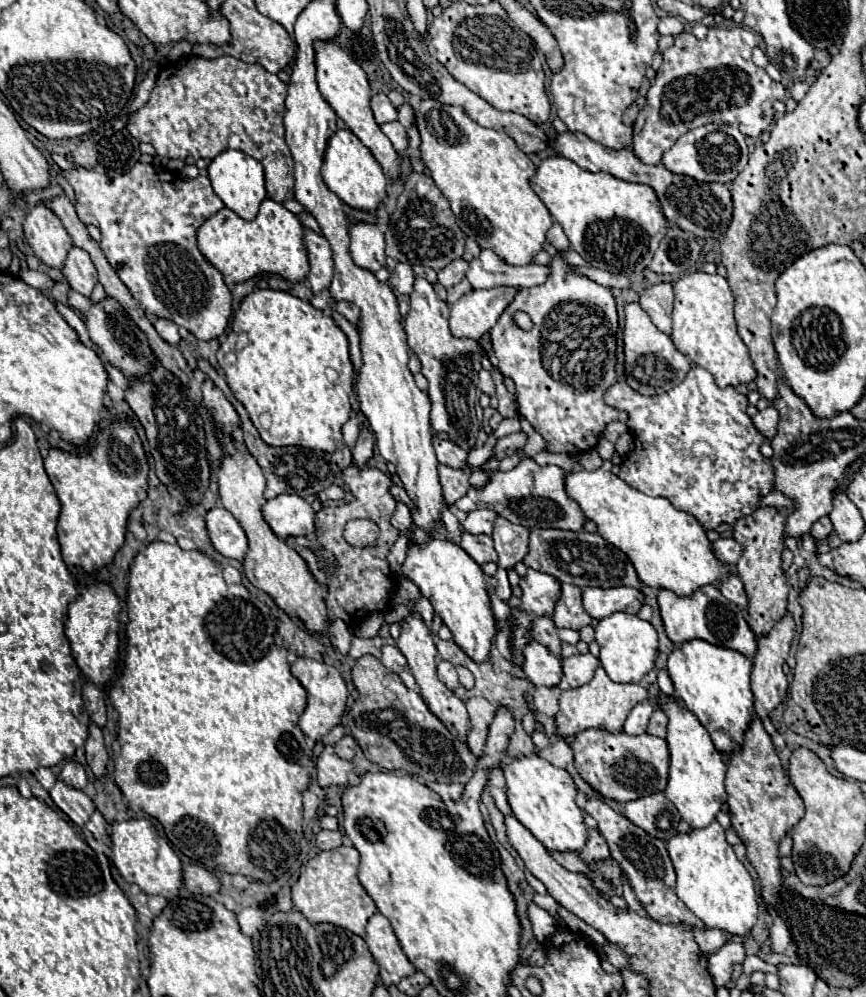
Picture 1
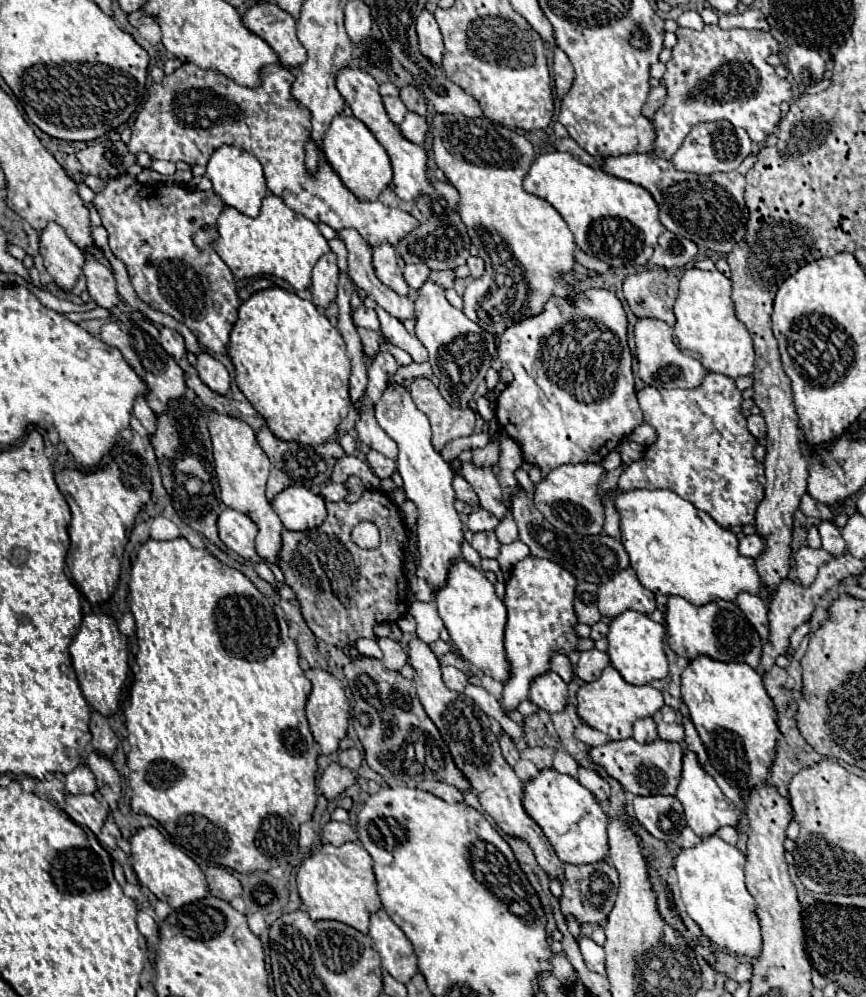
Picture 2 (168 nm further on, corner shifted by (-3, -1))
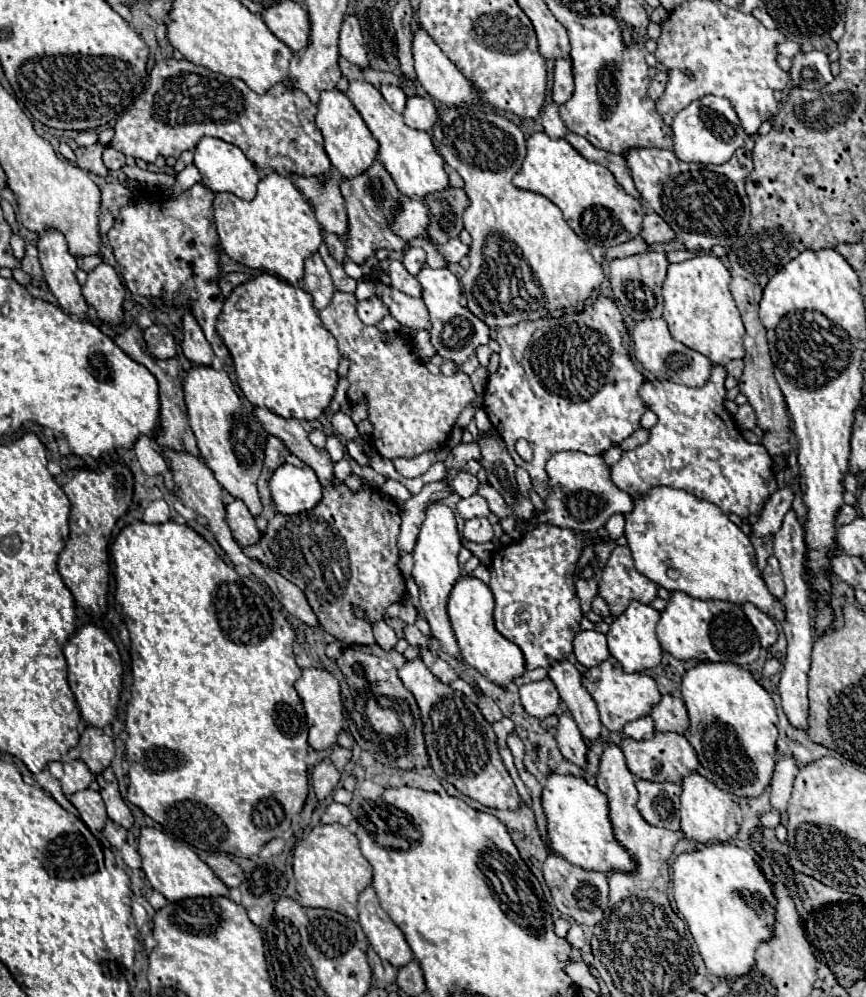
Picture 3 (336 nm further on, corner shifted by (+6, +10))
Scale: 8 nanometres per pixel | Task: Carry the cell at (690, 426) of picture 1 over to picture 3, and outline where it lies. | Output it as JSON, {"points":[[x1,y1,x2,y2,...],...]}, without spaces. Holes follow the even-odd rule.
{"points":[[713,365,711,377,703,387,687,387,687,385,679,385,665,379,645,381,639,389,639,397,657,415,657,423,649,431,647,443,639,445,633,451,623,451,619,463,611,467,611,481,621,491,633,497,645,493,647,489,655,485,667,485,667,487,683,489,699,499,711,501,717,507,721,507,727,515,735,513,741,519,747,519,749,515,759,515,759,511,763,509,763,503,777,491,777,481,771,473,769,453,765,453,763,445,747,443,741,437,731,413,725,409,725,393,727,393,725,377,727,377,725,367]]}

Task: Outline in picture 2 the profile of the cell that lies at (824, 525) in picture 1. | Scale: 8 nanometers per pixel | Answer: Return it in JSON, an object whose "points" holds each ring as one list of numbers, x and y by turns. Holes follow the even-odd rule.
{"points":[[820,522,818,528,820,528,820,536,822,536,822,548,826,552,830,552,834,558,838,558,838,556,848,552,840,530,832,522]]}

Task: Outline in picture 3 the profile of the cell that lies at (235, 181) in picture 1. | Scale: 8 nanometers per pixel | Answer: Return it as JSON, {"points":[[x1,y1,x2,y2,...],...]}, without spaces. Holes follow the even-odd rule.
{"points":[[203,137,195,149,195,167,201,173,201,183,207,185,213,193,233,193,245,201,251,201,257,193,259,183,259,171,257,167,243,155,243,151,231,143,225,143,223,139,215,137]]}

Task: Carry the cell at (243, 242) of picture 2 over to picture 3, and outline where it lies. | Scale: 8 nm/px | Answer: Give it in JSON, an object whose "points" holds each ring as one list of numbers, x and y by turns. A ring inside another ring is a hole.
{"points":[[269,173,259,181,253,201,239,199,233,193,215,193,213,211,221,249,233,261,245,267,269,271,291,285,301,281,303,259,315,253,323,241,321,225,315,219,309,201,299,193,289,177,277,173]]}

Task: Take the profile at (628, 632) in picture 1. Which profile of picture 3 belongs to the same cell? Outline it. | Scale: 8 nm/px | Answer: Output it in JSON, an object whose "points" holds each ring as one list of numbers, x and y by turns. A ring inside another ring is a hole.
{"points":[[631,601,629,607,615,617,611,623,611,629,607,633,609,641,609,653,619,661,625,673,641,673,645,669,653,669,661,663,661,645,655,637,655,627,659,621,659,611,655,611,649,605,643,605,639,601]]}

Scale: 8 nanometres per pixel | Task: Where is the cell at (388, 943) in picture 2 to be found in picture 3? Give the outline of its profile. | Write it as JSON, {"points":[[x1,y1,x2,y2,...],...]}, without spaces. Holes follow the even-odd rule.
{"points":[[367,887,361,893,357,911,359,911,359,923,365,931,371,947,383,961,387,961,399,969,413,959,413,951,407,945,401,929,381,909,373,887]]}

